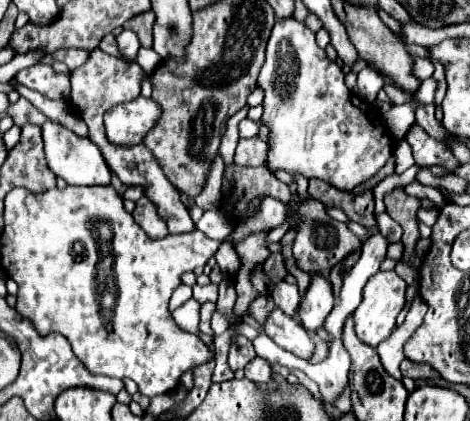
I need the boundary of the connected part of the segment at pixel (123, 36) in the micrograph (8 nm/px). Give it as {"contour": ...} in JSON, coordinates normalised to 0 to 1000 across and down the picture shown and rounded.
{"contour":[[[264,69],[247,93],[251,93],[251,112],[255,112],[260,131],[268,135],[268,145],[285,145],[289,126],[298,116],[298,102],[294,102],[294,88],[285,83],[285,74]]]}

